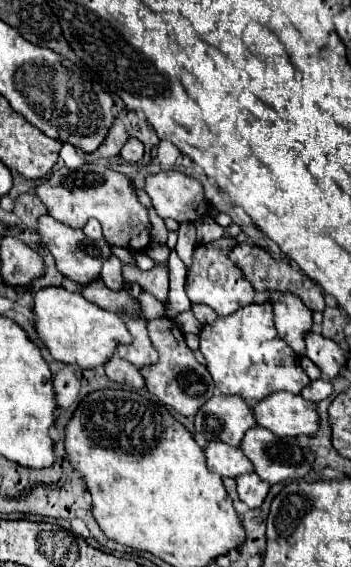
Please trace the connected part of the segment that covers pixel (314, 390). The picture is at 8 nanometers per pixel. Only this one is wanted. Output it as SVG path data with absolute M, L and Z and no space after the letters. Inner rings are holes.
M315 379L311 381L303 391L301 391L301 397L307 397L307 401L313 401L313 403L319 403L321 399L329 397L331 395L331 383L329 381L323 381L323 379Z

